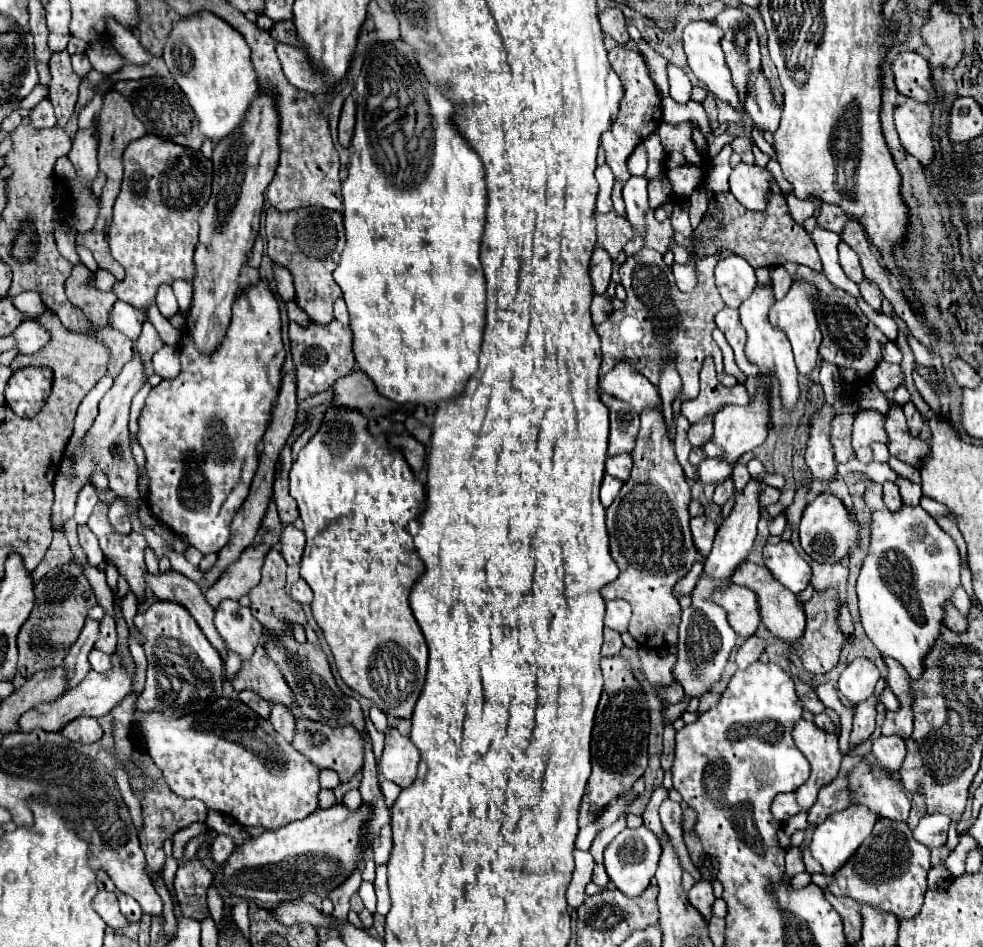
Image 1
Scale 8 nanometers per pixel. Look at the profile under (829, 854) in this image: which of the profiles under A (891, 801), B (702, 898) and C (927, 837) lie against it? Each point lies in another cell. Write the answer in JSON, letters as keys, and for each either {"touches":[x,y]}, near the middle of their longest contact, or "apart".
{"A":{"touches":[870,809]},"B":"apart","C":"apart"}

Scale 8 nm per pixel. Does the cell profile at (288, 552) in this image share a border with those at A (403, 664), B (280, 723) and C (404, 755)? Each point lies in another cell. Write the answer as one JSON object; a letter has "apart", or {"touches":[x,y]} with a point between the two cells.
{"A":{"touches":[304,543]},"B":"apart","C":"apart"}

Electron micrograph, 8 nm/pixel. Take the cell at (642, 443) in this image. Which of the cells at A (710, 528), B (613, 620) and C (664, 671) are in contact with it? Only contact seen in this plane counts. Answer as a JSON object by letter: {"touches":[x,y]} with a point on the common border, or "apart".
{"A":{"touches":[693,540]},"B":{"touches":[629,605]},"C":{"touches":[649,648]}}

